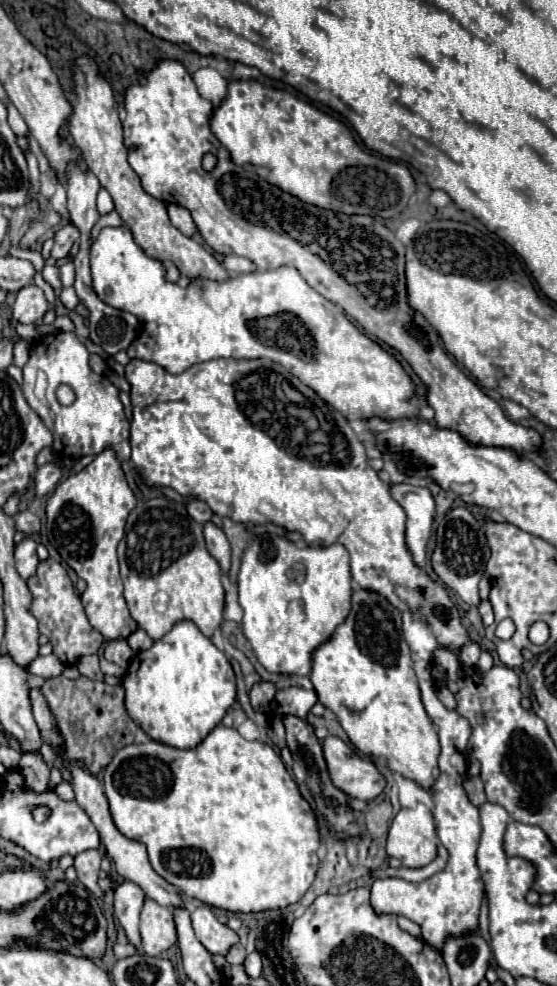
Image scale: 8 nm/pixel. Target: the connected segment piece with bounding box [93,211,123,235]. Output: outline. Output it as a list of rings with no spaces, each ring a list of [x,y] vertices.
[[[111,211],[111,213],[103,215],[103,217],[97,221],[97,225],[93,227],[93,233],[97,235],[103,227],[119,227],[119,225],[123,225],[123,223],[121,223],[121,217],[119,217],[115,211]]]

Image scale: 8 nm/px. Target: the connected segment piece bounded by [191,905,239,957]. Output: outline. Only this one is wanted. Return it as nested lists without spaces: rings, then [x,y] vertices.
[[[203,905],[203,907],[197,907],[193,913],[191,913],[191,921],[193,921],[193,929],[195,929],[195,935],[197,939],[211,951],[211,953],[219,953],[219,955],[227,955],[229,949],[239,943],[239,935],[229,929],[227,925],[219,923],[213,915],[213,911]]]

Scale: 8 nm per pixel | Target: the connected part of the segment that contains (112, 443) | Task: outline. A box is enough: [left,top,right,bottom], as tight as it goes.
[23,333,129,461]

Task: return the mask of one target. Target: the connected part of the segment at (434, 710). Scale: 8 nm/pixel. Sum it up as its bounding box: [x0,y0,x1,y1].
[371,611,483,951]

